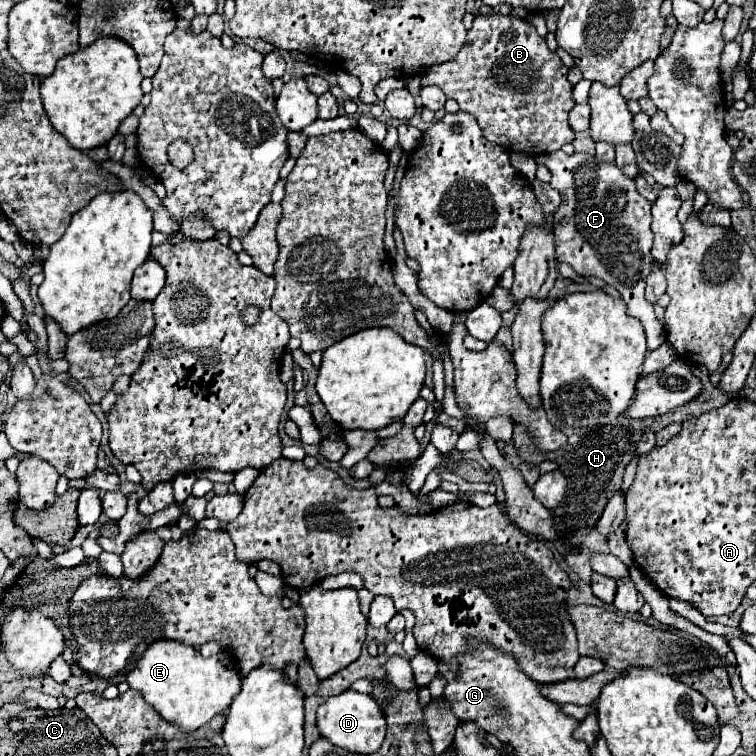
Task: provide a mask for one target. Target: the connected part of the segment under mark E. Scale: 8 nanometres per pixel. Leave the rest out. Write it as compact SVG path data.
M172 640L154 642L128 672L126 682L132 690L138 690L164 720L170 720L170 724L182 732L194 732L216 714L226 712L242 684L236 670L222 666L216 656L202 658L196 648Z

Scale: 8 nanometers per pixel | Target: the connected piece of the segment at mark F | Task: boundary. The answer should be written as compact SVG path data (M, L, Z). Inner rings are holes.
M562 150L536 160L548 166L552 172L550 186L562 196L562 204L554 212L556 260L570 264L578 276L596 276L614 286L628 304L628 314L642 322L648 350L656 350L666 340L666 334L654 314L654 304L644 298L644 278L650 272L650 248L654 238L650 230L650 202L638 194L634 180L628 180L614 162L598 162L590 154L566 156Z

